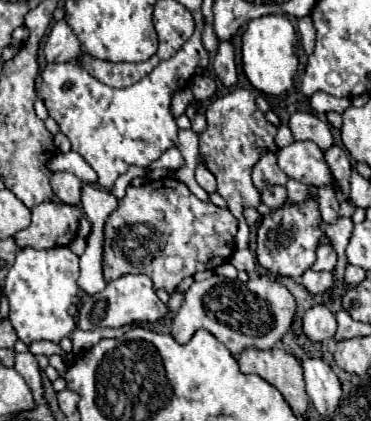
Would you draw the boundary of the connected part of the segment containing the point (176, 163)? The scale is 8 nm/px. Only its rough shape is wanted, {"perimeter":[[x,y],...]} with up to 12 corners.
{"perimeter":[[172,146],[156,162],[148,172],[156,168],[178,170],[184,166],[184,158],[178,146]]}

